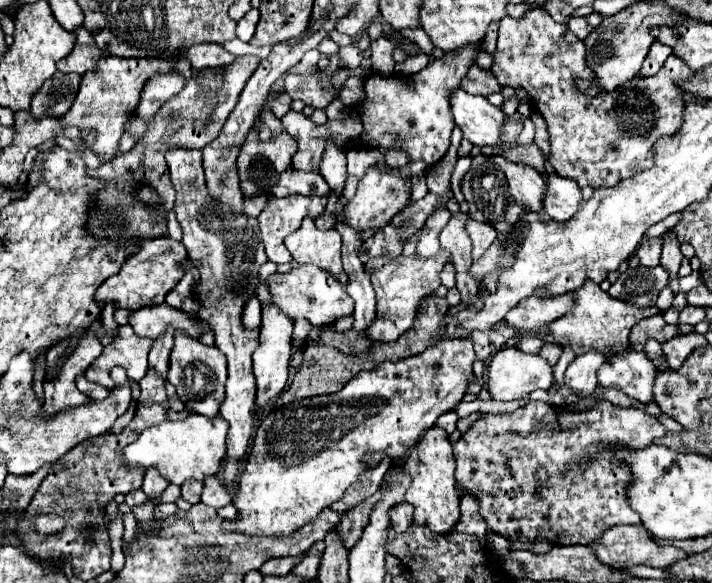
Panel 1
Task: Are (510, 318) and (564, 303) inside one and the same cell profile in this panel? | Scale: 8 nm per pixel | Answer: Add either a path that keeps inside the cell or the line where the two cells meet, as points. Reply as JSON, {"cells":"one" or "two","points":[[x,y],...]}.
{"cells":"one","points":[[537,315]]}

